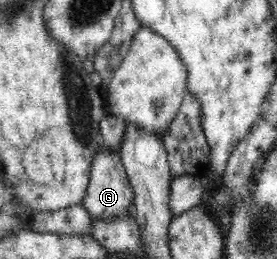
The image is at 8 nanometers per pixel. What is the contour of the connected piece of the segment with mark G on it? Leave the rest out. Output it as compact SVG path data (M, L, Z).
M103 147L98 150L92 158L92 166L90 166L90 184L84 196L83 205L88 209L92 218L100 220L100 218L119 218L126 216L134 206L134 191L119 153L112 152L111 150Z

